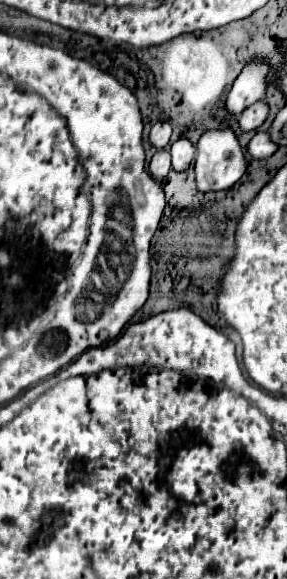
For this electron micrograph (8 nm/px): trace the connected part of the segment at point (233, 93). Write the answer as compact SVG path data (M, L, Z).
M264 56L252 58L238 78L232 84L232 90L228 92L226 110L230 114L242 114L248 106L262 100L266 94L266 76L270 72L270 64Z

